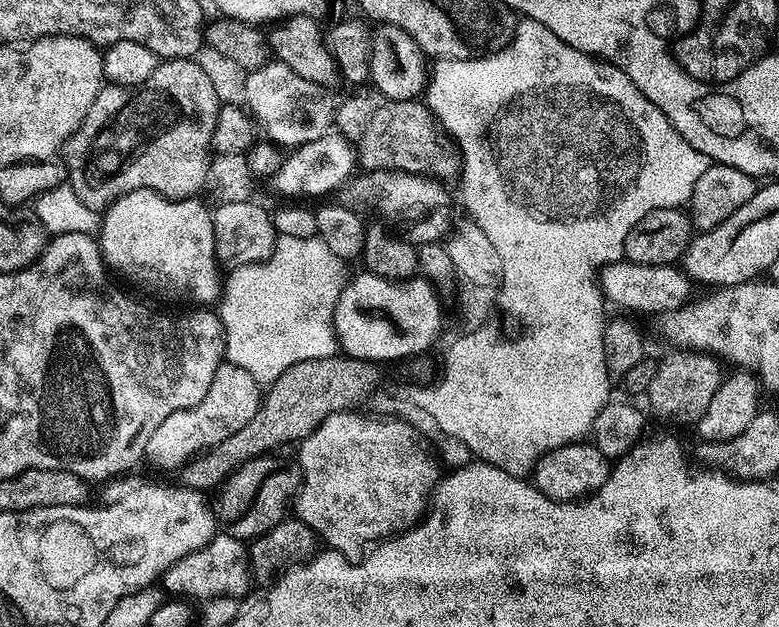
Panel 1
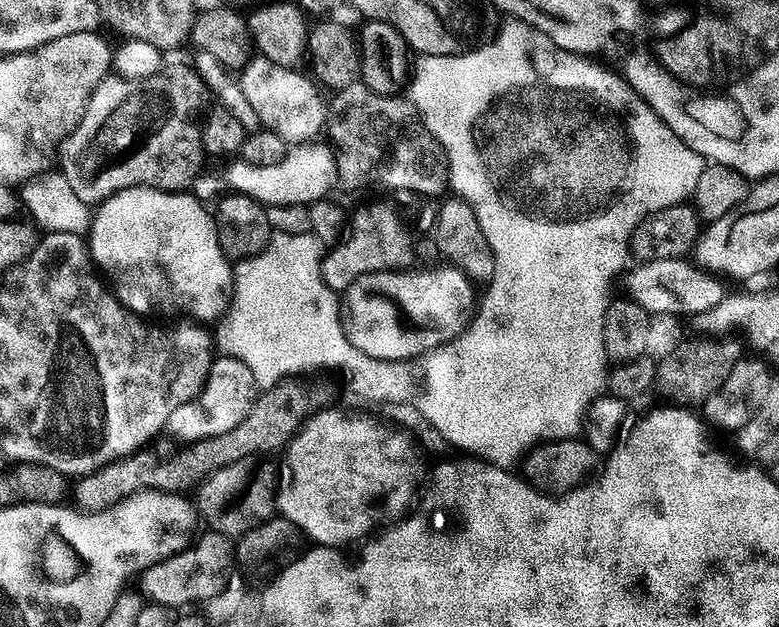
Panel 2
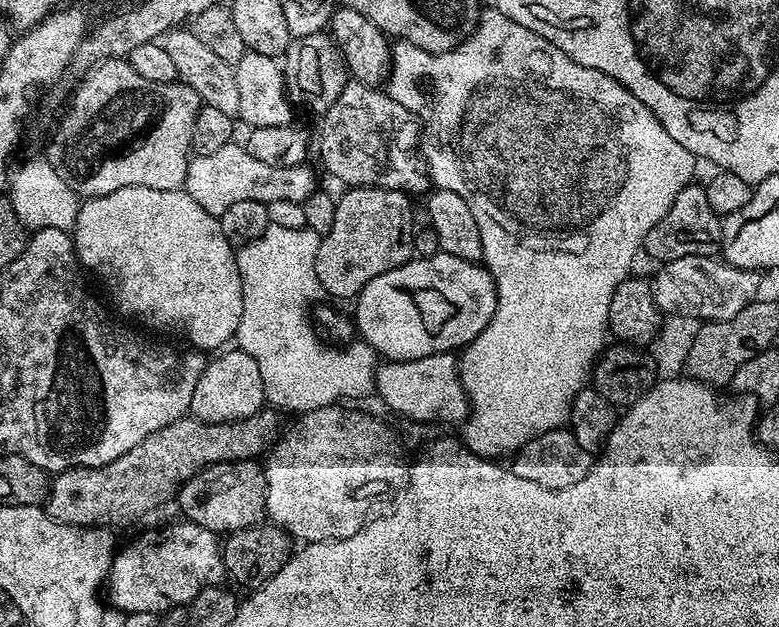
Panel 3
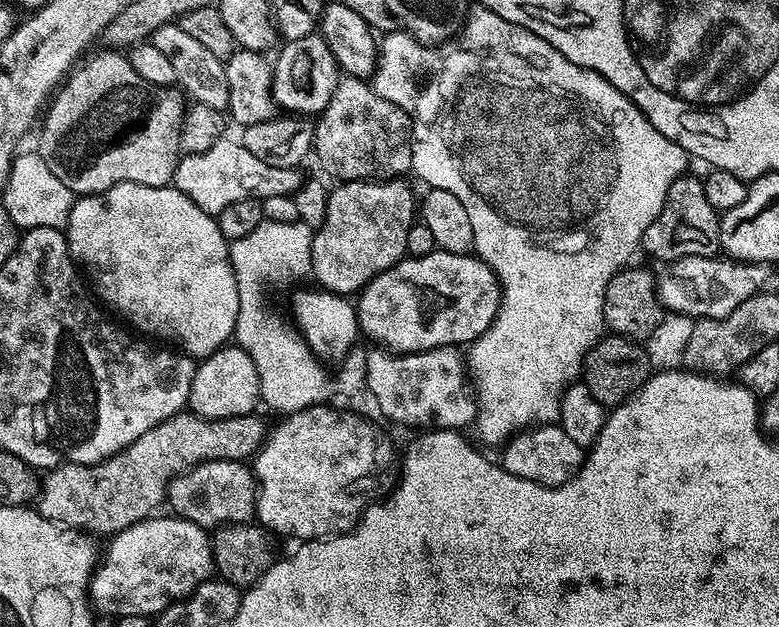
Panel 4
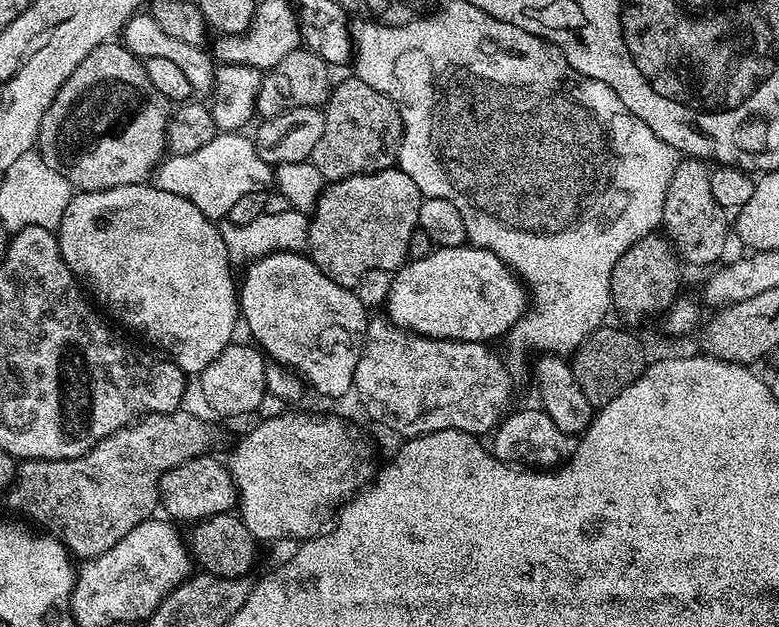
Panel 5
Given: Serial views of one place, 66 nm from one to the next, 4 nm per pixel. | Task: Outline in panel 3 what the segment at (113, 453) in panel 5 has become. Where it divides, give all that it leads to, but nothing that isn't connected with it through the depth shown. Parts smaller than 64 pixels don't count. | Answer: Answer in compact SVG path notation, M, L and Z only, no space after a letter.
M261 410L245 420L231 420L225 424L208 424L205 420L195 418L181 418L170 422L162 426L162 430L154 430L154 434L142 438L142 442L138 442L134 450L126 450L126 454L122 454L122 458L114 458L114 462L103 464L100 468L67 468L65 472L55 473L50 480L46 511L58 523L77 524L80 528L111 529L112 524L128 524L131 520L154 511L163 500L168 500L171 496L173 499L180 487L211 464L257 459L261 455L259 452L263 453L281 431L280 420L275 415L279 416L275 411Z

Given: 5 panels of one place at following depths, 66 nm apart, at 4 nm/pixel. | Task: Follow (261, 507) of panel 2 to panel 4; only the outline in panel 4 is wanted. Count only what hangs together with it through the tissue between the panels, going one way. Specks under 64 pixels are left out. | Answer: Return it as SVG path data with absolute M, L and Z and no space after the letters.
M207 460L182 476L173 476L168 484L166 504L175 515L194 522L205 530L215 530L221 524L242 524L256 513L258 485L247 463L238 460Z

